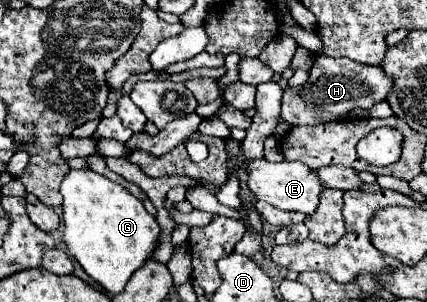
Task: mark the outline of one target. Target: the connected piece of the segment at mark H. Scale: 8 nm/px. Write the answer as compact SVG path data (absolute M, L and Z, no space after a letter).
M325 54L315 56L315 64L311 68L309 80L305 82L305 90L287 88L283 92L281 102L281 118L291 126L315 126L331 120L349 118L349 114L357 108L371 108L373 104L387 98L391 90L391 78L383 74L381 66L367 66L347 58L329 58Z

